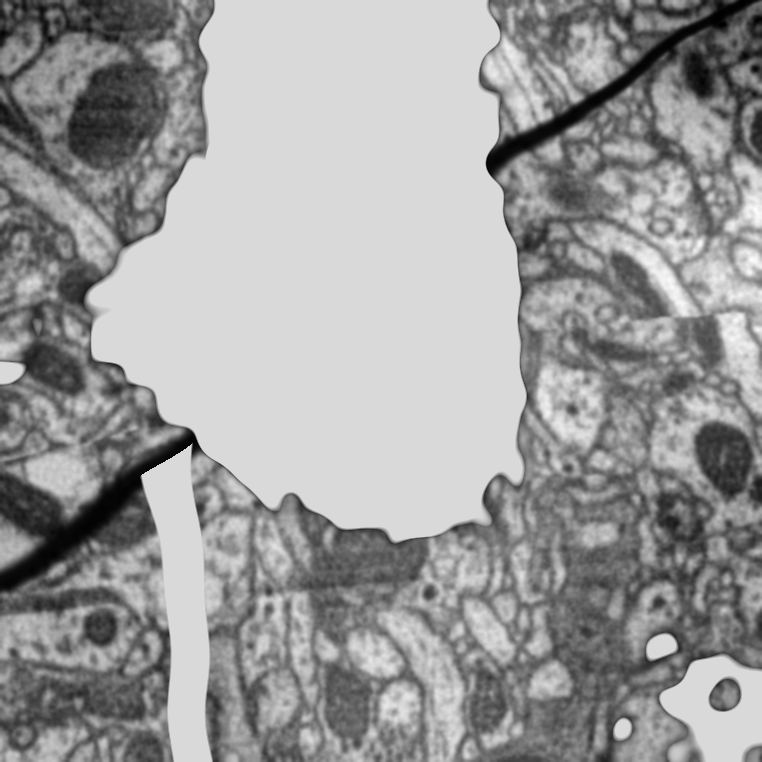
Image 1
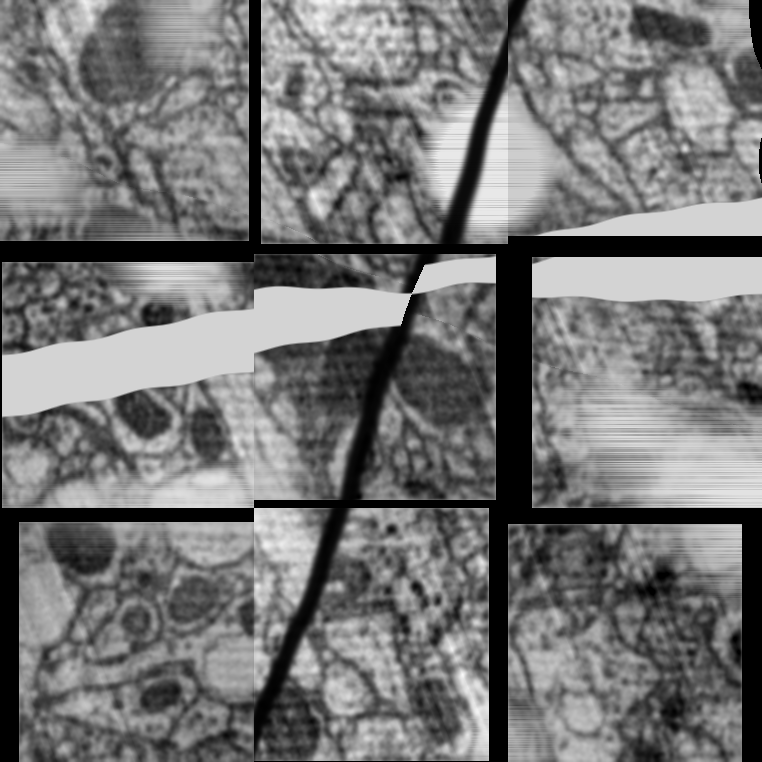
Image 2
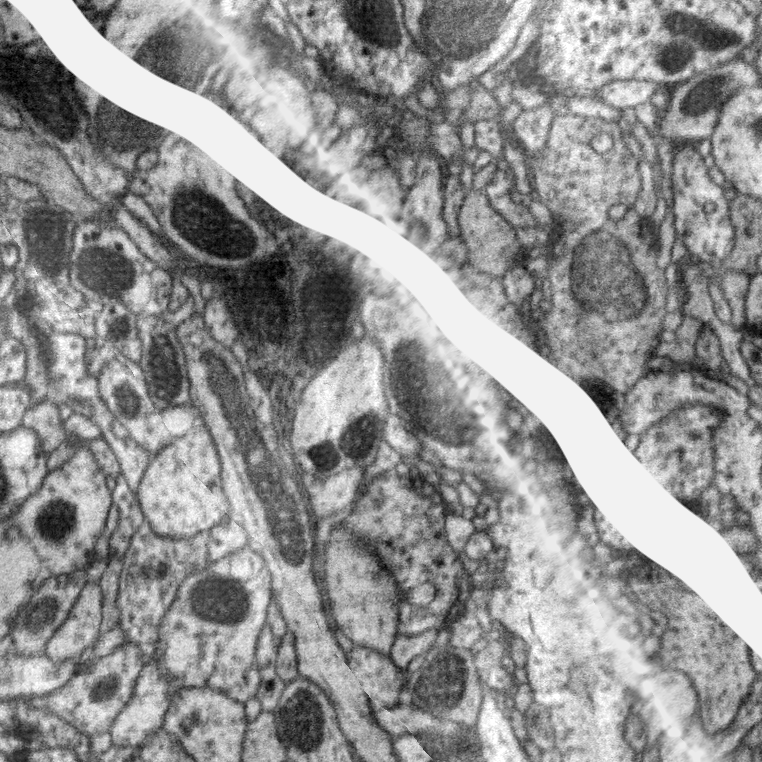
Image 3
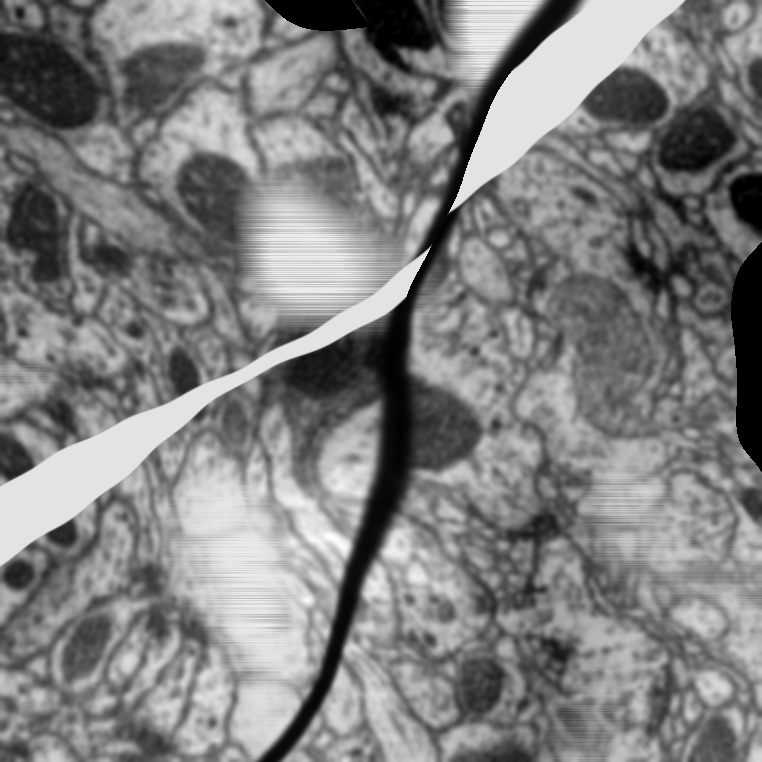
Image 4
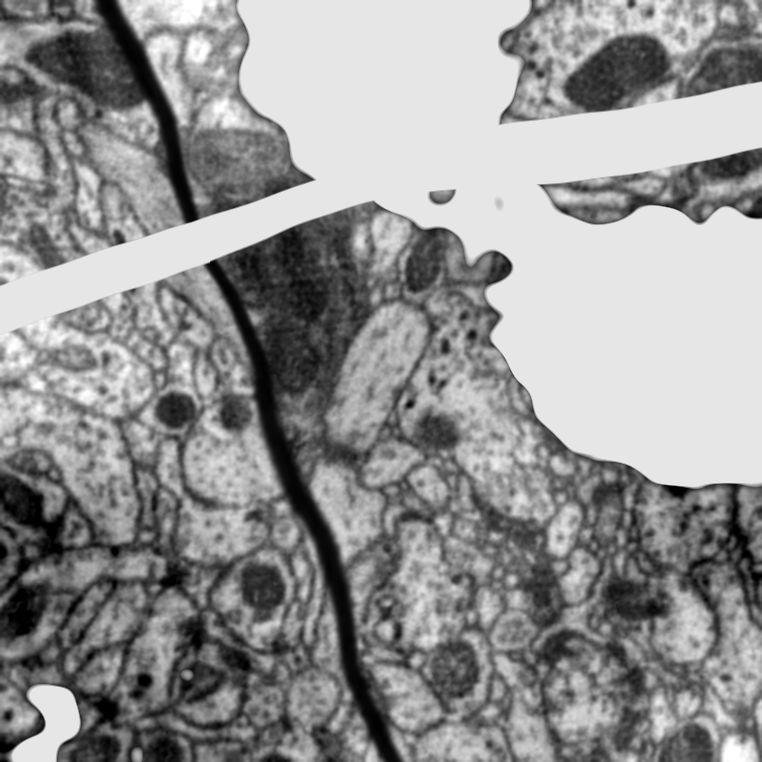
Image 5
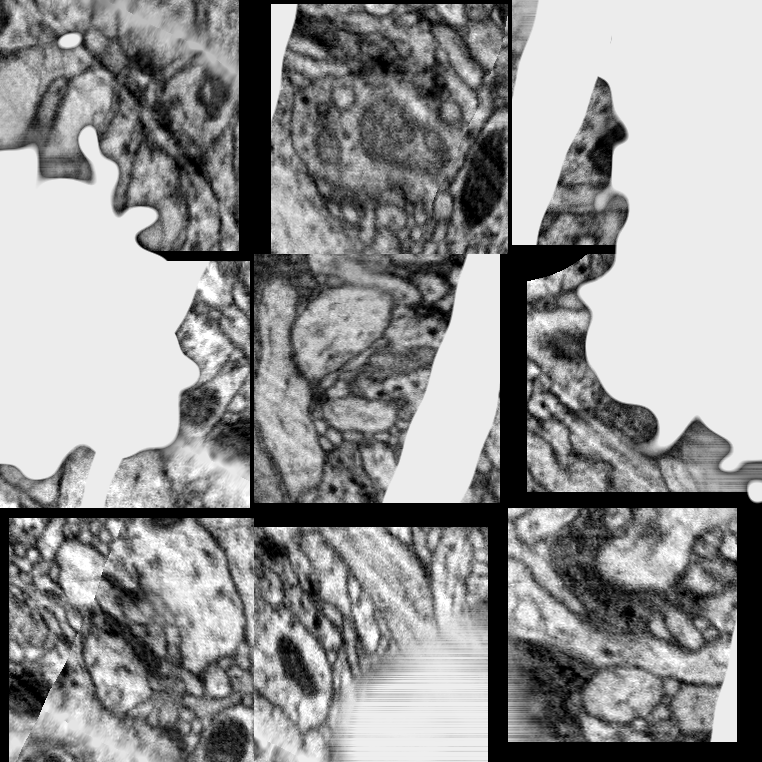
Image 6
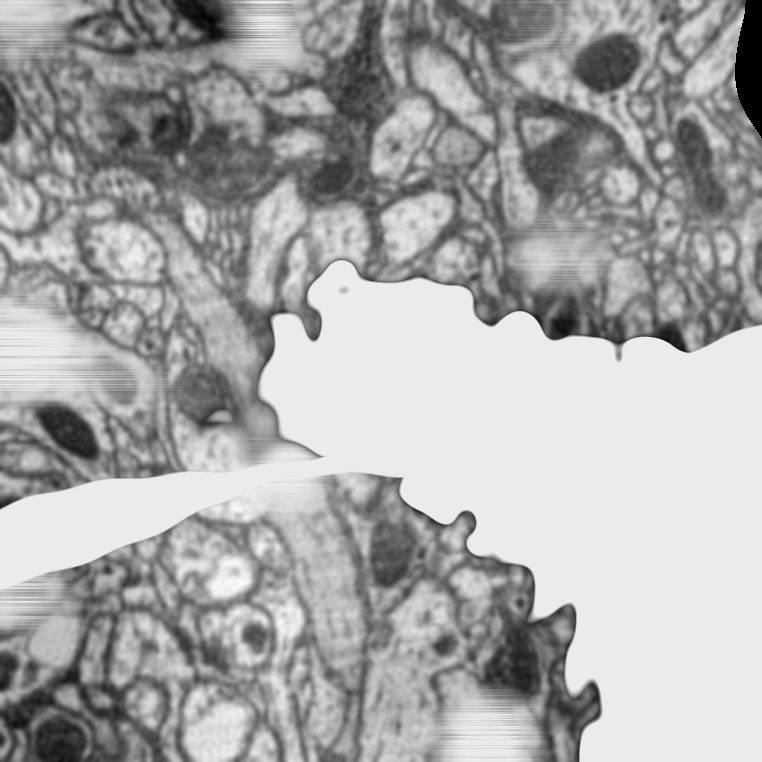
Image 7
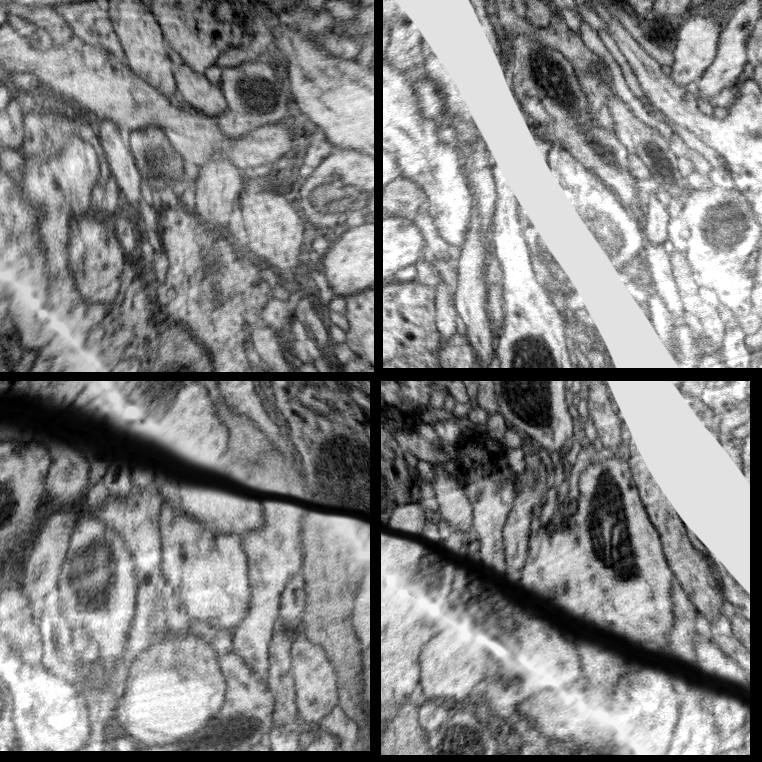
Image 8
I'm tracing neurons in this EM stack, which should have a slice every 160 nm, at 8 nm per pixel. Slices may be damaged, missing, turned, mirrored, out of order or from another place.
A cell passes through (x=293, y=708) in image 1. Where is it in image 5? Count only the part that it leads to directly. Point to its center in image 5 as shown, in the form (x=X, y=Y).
(x=313, y=694)

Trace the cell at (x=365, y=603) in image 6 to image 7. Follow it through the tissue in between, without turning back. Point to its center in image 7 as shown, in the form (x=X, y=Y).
(x=178, y=353)

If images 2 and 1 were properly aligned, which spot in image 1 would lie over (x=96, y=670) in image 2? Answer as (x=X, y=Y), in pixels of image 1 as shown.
(x=30, y=597)

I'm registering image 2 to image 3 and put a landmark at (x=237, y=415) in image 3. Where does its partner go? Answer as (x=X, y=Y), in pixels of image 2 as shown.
(x=275, y=444)

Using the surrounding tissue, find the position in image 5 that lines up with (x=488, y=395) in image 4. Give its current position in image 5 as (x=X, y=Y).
(x=492, y=383)

